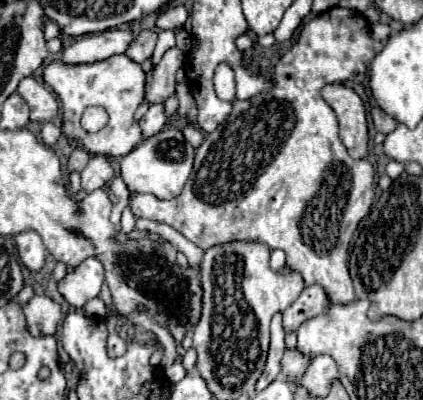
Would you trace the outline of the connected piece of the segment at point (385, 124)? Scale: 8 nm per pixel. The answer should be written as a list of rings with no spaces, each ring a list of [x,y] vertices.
[[[378,107],[372,109],[372,121],[374,121],[376,131],[378,131],[378,133],[384,133],[384,135],[392,133],[392,131],[398,127],[396,119],[390,117],[390,115],[386,115],[386,113],[384,113],[382,109],[378,109]]]

